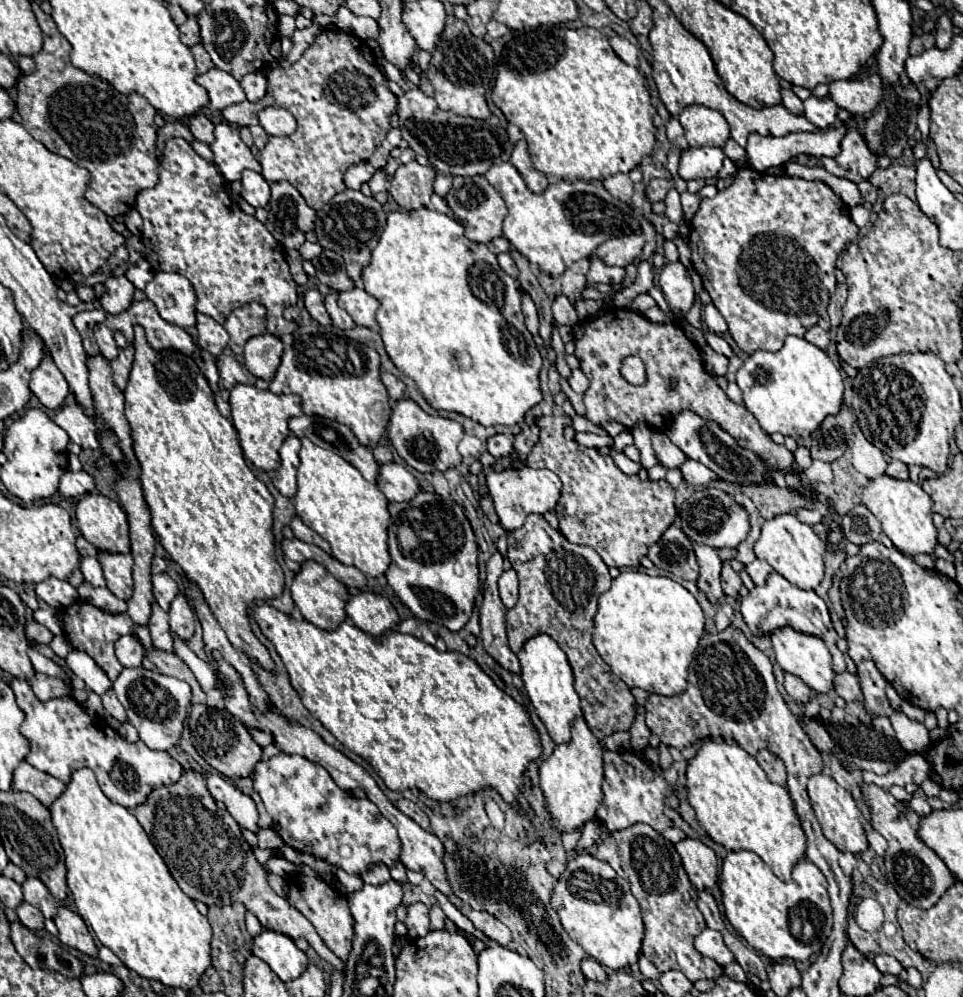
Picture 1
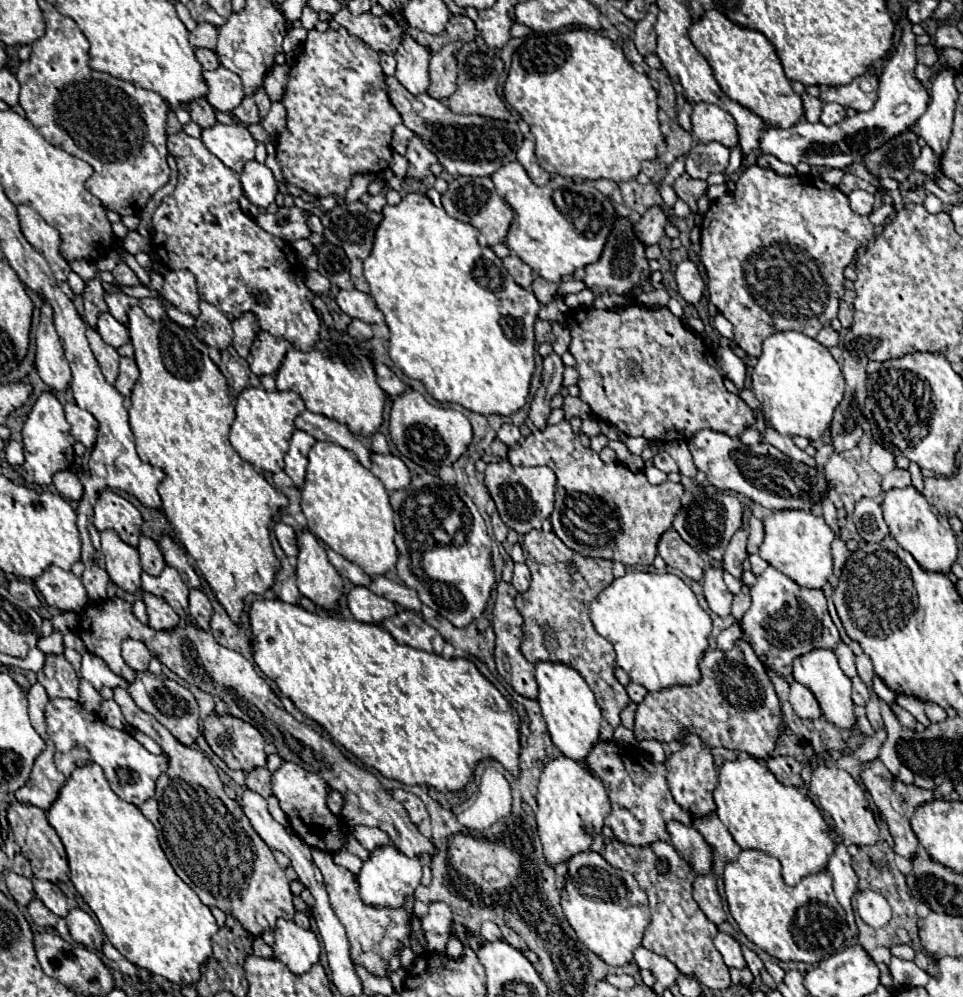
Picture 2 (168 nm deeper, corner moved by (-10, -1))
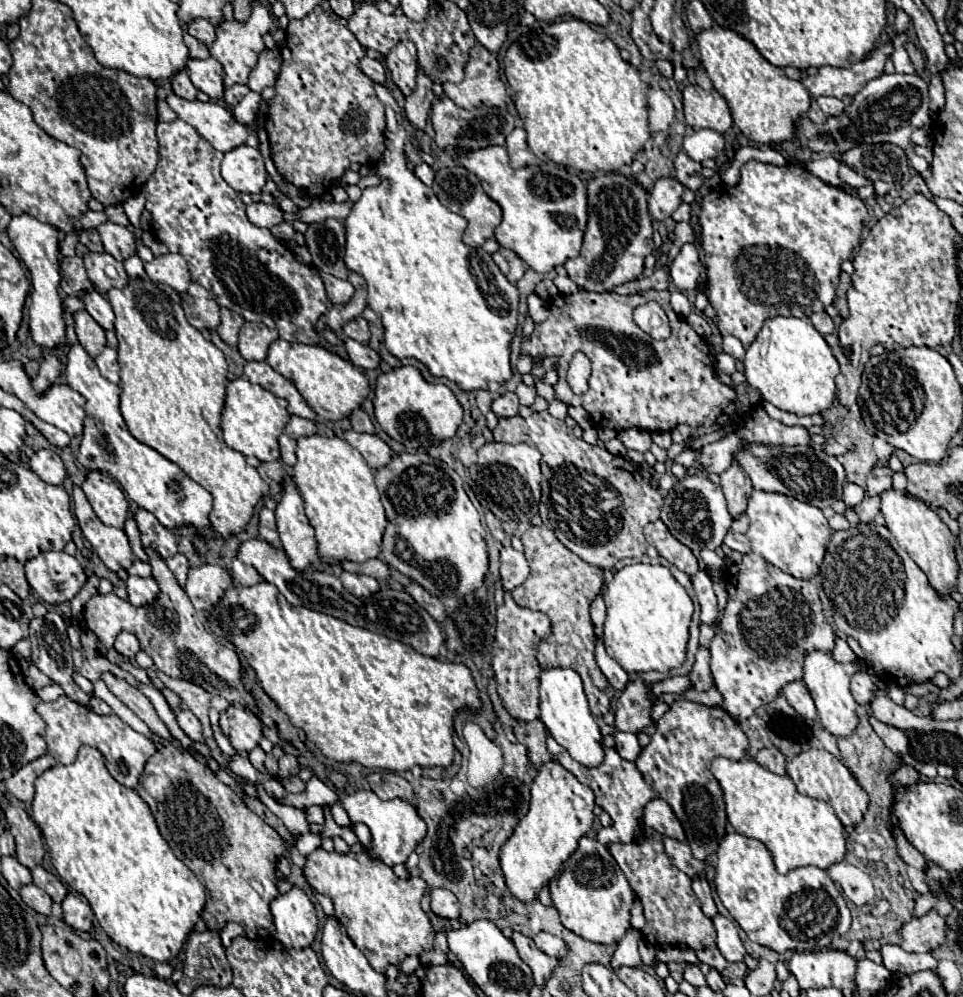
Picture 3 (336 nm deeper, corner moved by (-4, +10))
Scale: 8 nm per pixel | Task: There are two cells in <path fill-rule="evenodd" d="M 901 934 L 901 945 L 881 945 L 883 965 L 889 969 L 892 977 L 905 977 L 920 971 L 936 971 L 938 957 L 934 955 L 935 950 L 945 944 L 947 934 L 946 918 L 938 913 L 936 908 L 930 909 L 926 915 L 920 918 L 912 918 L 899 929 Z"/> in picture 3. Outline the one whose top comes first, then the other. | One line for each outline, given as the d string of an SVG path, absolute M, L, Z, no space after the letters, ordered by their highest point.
M936 908L930 909L920 918L912 918L899 929L901 947L913 953L935 953L945 944L947 934L946 918Z
M881 945L883 965L889 969L892 977L905 977L920 971L936 971L938 957L934 953L913 953L904 951L899 945Z

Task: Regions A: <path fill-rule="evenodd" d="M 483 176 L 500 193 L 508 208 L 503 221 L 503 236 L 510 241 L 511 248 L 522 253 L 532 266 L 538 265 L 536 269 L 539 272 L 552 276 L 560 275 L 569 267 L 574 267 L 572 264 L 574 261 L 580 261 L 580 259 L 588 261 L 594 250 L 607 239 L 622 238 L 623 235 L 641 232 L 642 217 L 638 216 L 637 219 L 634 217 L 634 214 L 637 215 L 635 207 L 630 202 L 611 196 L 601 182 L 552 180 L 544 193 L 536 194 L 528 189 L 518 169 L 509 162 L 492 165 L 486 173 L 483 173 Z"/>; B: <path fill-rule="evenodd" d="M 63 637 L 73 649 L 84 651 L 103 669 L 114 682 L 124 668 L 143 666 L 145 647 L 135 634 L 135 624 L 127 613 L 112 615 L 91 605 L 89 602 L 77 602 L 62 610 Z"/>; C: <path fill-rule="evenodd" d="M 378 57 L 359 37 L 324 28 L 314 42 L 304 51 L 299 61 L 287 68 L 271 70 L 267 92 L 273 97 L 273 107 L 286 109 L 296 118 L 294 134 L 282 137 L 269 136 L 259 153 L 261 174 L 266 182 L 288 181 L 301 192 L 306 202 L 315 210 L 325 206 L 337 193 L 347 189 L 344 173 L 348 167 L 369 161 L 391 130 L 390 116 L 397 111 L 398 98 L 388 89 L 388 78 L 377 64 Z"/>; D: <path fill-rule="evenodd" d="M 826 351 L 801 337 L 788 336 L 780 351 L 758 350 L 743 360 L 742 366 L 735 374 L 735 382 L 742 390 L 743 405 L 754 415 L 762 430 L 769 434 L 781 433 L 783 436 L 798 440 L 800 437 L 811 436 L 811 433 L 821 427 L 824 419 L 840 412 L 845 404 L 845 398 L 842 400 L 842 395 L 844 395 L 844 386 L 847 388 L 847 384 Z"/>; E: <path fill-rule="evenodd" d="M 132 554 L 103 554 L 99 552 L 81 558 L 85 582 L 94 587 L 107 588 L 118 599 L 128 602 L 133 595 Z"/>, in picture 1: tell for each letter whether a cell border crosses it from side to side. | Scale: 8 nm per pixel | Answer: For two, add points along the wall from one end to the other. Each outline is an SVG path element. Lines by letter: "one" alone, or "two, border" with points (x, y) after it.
A: one
B: two, border (134, 634), (123, 634), (114, 643), (114, 655), (124, 667)
C: one
D: one
E: two, border (96, 554), (102, 571), (107, 587)

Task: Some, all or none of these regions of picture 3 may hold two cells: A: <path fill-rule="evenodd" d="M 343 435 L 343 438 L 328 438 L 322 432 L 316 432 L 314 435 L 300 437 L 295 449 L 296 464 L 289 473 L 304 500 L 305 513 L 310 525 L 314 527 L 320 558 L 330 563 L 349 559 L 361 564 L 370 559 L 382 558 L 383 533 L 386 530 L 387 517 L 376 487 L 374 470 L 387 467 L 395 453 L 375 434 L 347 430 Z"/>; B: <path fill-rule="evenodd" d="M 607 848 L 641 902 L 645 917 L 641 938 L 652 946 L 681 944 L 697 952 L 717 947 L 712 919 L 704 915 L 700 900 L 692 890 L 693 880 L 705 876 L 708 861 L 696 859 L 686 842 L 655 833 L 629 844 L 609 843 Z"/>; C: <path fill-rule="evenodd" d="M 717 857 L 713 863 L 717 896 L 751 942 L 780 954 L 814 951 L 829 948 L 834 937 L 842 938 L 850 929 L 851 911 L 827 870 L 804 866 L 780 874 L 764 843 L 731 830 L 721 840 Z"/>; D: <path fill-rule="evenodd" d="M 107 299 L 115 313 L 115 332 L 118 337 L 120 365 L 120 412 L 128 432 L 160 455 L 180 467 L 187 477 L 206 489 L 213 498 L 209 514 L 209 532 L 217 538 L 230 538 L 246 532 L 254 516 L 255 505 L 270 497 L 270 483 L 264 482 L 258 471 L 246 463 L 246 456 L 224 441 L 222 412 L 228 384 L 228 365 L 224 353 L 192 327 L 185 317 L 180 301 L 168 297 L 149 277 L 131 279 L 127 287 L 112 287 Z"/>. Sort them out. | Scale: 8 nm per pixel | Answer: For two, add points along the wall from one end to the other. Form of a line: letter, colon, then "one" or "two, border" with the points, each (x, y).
A: two, border (343, 437), (359, 452), (373, 470)
B: two, border (661, 836), (662, 848), (666, 856), (677, 868), (693, 879)
C: one
D: one

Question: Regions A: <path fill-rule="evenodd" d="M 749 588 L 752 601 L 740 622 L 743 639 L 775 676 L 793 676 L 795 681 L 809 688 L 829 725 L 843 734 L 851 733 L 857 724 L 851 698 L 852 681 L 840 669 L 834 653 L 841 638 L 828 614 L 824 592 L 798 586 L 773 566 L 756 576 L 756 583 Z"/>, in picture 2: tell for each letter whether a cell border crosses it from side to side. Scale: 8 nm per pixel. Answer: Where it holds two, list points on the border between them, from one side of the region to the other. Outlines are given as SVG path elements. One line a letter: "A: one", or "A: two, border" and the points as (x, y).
A: two, border (833, 650), (819, 647), (800, 655), (791, 665), (793, 675)

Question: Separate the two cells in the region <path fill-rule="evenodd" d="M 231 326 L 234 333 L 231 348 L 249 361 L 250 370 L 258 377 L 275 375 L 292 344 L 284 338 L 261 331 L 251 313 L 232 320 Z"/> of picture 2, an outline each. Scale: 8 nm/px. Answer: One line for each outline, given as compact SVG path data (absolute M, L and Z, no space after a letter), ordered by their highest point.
M244 313L235 320L231 321L233 329L233 339L231 348L238 356L249 359L250 357L250 345L256 339L256 334L261 331L258 327L254 315L251 313Z
M259 331L250 345L248 359L250 370L258 377L275 375L291 347L292 344L284 338L277 338L269 332Z

